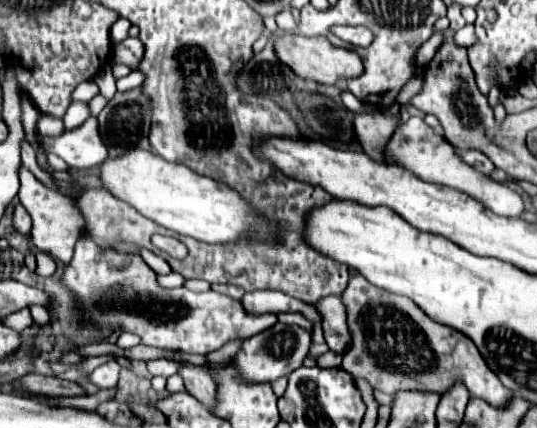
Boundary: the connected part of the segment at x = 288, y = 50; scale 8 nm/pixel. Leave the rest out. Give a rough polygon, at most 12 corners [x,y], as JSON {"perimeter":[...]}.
{"perimeter":[[276,34],[276,56],[300,78],[342,84],[364,70],[328,38]]}

